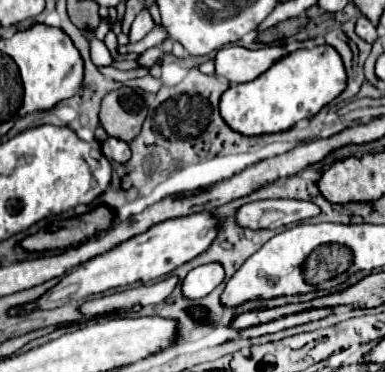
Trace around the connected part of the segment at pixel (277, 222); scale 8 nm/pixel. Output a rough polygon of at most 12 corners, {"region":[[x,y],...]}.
{"region":[[298,199],[252,201],[236,211],[246,229],[276,229],[316,217]]}

